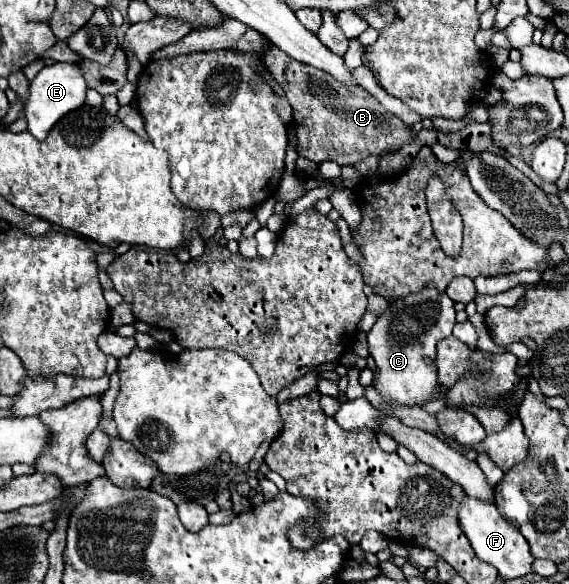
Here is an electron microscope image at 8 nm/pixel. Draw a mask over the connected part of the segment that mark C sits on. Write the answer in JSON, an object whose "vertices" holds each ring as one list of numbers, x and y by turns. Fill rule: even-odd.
{"vertices":[[432,286,424,288,422,292,408,294,406,298,392,302,390,308,376,320,376,324,372,326,366,338,370,356,376,360,376,366,378,366,376,390,404,406,422,406,424,402,428,402,434,396,436,386,438,386,436,368,428,362,434,360,436,356,436,344,442,338,452,334,456,323,454,302,446,294,436,292],[400,316,406,316,418,322,420,328,412,336,412,340,400,340,400,334,394,330,394,322,398,322]]}

